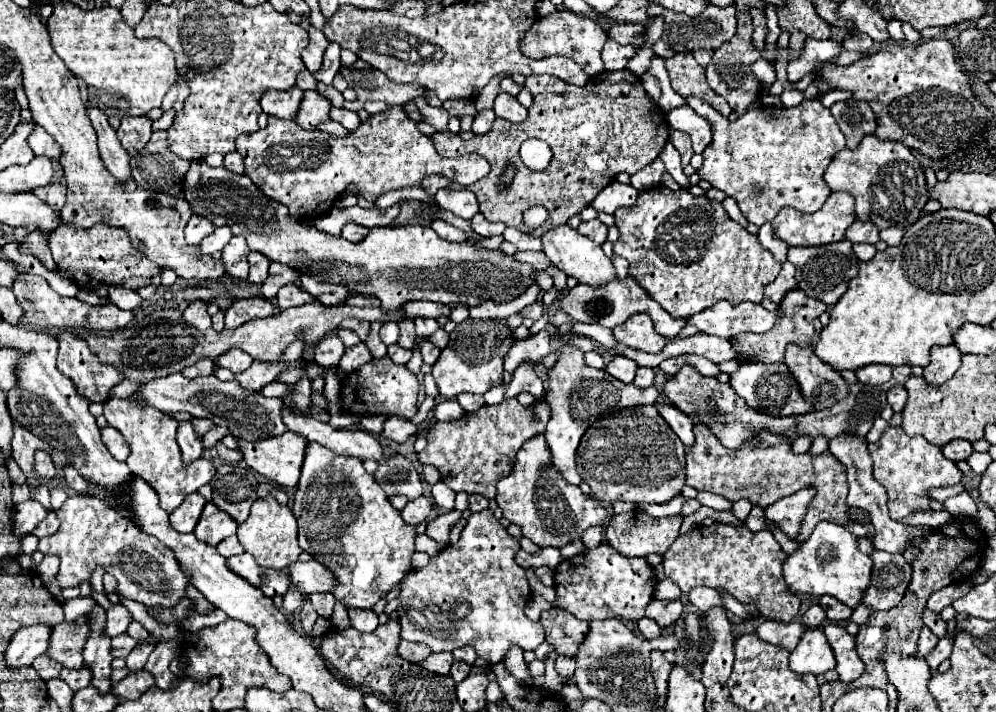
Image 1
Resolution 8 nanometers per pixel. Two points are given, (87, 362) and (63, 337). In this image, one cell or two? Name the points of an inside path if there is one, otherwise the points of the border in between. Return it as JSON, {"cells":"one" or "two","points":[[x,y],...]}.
{"cells":"one","points":[[84,349]]}

